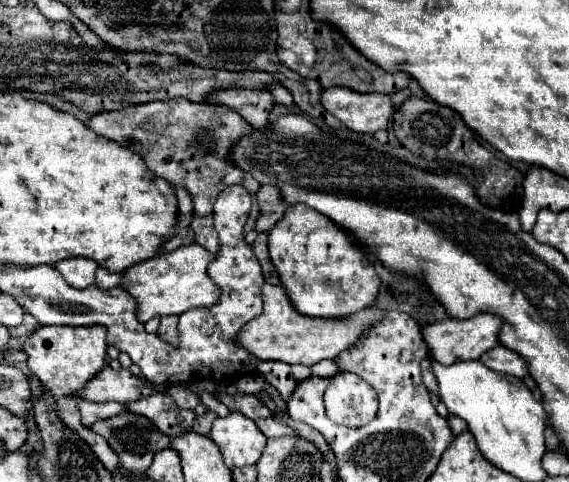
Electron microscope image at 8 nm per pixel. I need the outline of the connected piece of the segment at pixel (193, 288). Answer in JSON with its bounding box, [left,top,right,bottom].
[120,243,220,323]

